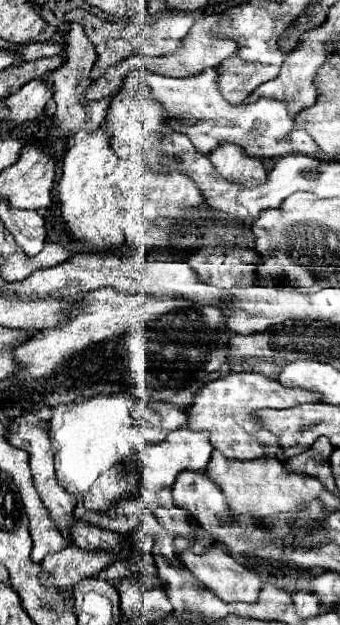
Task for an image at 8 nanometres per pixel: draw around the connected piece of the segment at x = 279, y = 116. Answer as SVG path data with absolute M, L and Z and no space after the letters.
M208 68L194 78L166 78L150 72L144 74L144 82L148 84L152 96L166 108L170 128L186 134L192 140L194 148L202 154L210 154L220 142L236 142L244 146L246 154L258 158L278 158L286 154L322 154L306 130L292 128L296 116L288 112L288 104L284 100L258 98L254 102L230 104L220 92L218 78L220 74L216 68Z

